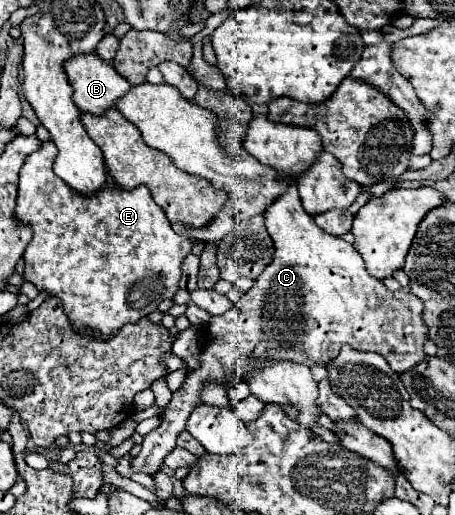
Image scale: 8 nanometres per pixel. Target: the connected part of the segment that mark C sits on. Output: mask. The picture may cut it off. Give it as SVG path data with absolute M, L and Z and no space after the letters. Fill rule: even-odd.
M290 186L286 194L280 194L266 210L264 210L264 222L266 230L274 240L274 258L272 262L262 270L262 274L254 280L254 286L240 298L238 304L234 304L228 312L220 316L212 316L208 324L208 332L216 336L214 342L208 342L202 348L200 354L200 368L190 372L186 376L184 386L174 392L172 402L168 410L162 414L162 424L144 436L142 450L132 460L132 472L142 472L148 476L154 476L164 456L170 454L176 448L176 438L186 426L186 418L190 412L200 404L200 390L206 380L218 382L226 386L230 376L236 376L240 380L246 380L246 370L250 370L250 364L254 360L290 360L304 366L326 366L330 360L334 360L344 344L352 346L360 352L376 352L384 356L384 360L390 364L396 372L406 372L414 364L418 364L424 354L424 342L428 338L426 324L422 320L422 302L406 290L388 290L382 282L376 278L370 278L366 274L366 264L362 262L362 256L354 250L352 244L344 242L342 238L336 238L332 234L326 234L320 230L310 214L300 204L296 186Z

